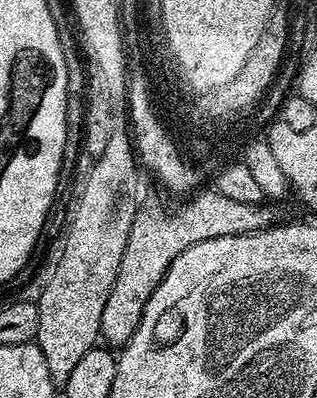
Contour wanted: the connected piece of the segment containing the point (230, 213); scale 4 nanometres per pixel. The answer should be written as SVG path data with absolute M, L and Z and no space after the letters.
M215 189L206 190L185 198L177 211L167 211L160 203L141 206L137 210L132 232L126 241L126 253L122 253L122 265L118 269L114 289L110 289L110 297L106 297L106 309L102 309L100 333L109 348L120 349L130 341L134 329L138 329L142 321L150 293L154 293L162 277L166 277L178 253L210 237L249 235L252 231L263 231L265 227L273 226L274 219L264 205L242 204L220 195Z

